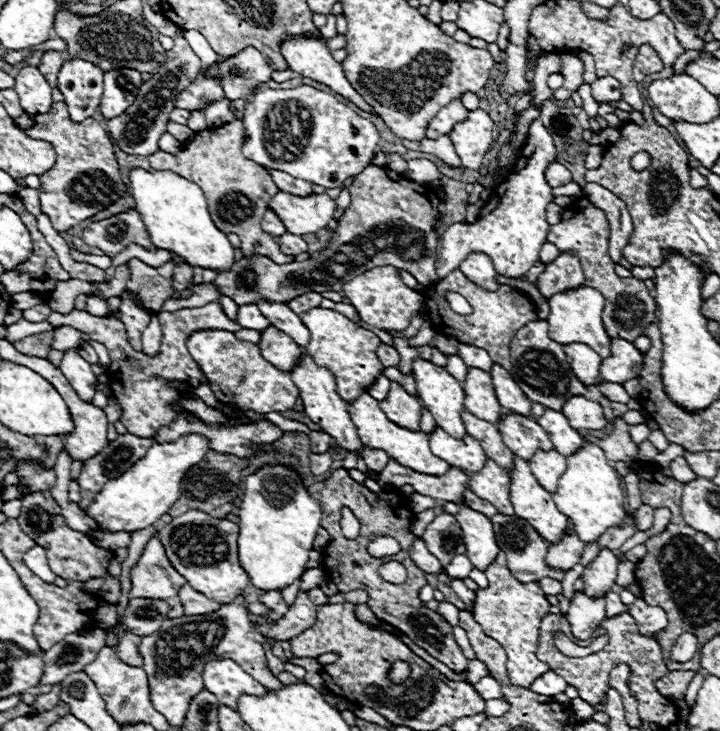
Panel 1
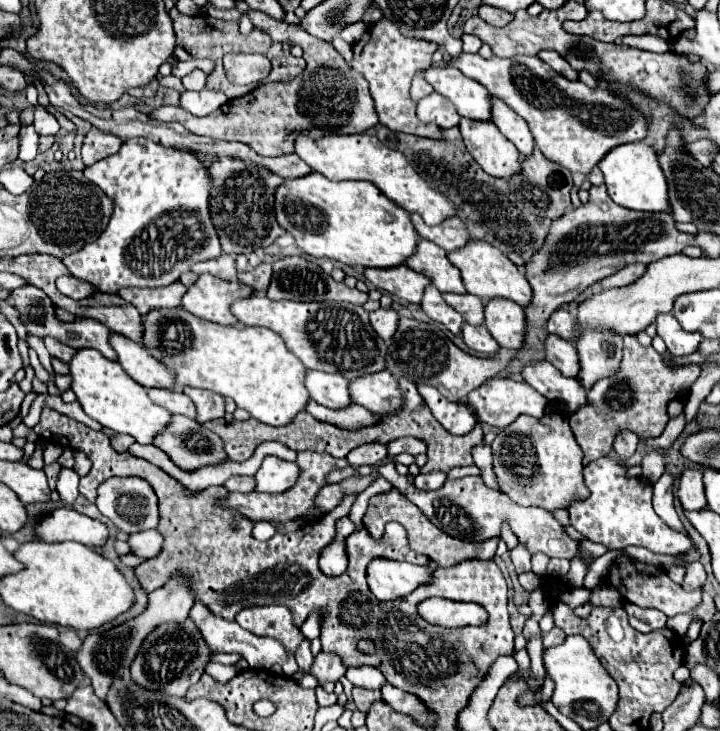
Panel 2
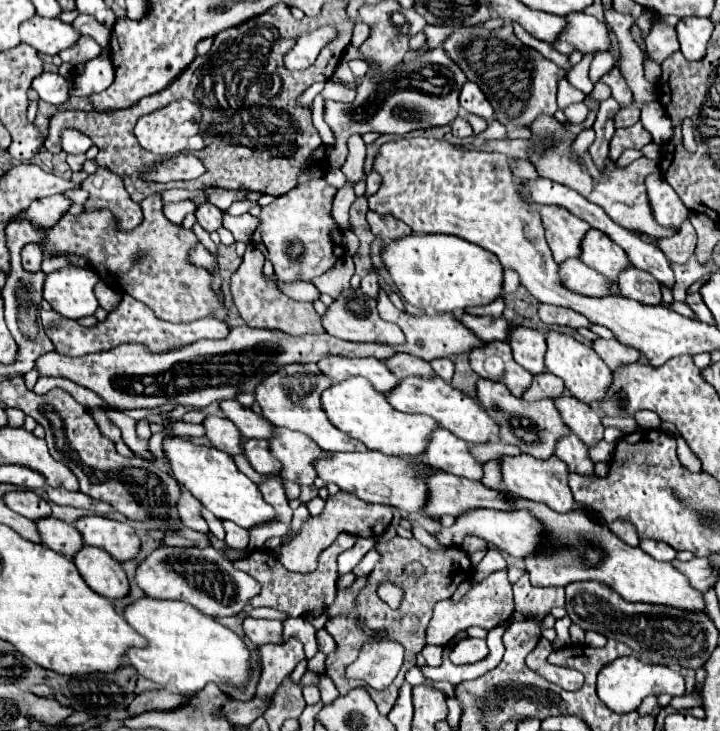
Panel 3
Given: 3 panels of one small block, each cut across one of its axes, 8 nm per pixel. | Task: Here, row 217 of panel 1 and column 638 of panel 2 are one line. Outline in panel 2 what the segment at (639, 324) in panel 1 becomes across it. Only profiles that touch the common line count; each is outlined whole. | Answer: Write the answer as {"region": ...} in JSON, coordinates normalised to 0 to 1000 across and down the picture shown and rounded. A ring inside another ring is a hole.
{"region":[[[864,758],[856,772],[847,777],[844,782],[850,788],[850,802],[858,804],[864,810],[864,815],[886,829],[903,829],[903,832],[914,832],[917,837],[922,837],[925,843],[939,843],[939,840],[950,840],[964,834],[972,821],[975,821],[975,807],[967,804],[961,810],[950,810],[939,796],[933,796],[925,782],[919,777],[911,774],[889,774],[886,769],[875,766],[869,758]]]}

